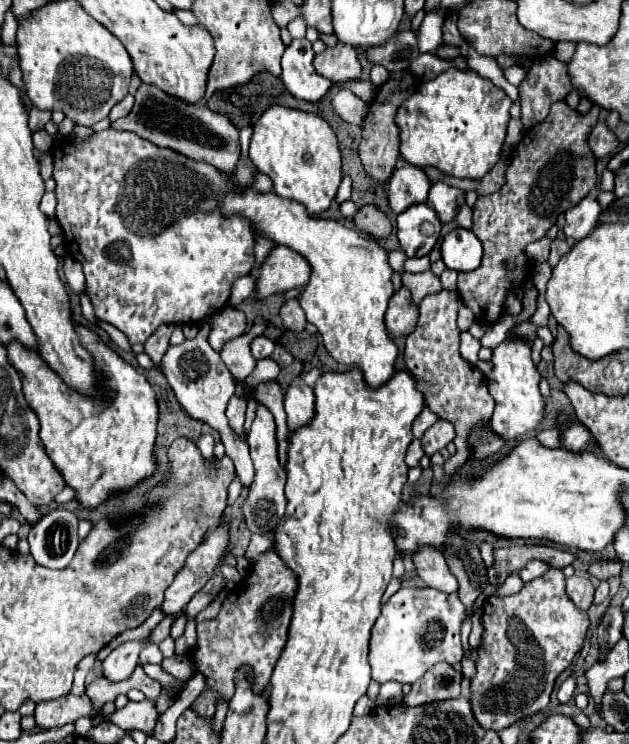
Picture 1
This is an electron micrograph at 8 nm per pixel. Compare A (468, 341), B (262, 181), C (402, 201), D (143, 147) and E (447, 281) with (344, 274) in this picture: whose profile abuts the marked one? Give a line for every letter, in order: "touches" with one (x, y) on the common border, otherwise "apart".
A: apart
B: touches (260, 191)
C: apart
D: touches (235, 213)
E: apart

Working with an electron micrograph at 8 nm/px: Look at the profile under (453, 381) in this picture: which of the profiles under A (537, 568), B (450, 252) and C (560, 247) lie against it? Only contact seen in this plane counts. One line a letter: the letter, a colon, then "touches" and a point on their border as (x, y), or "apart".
A: apart
B: apart
C: apart

